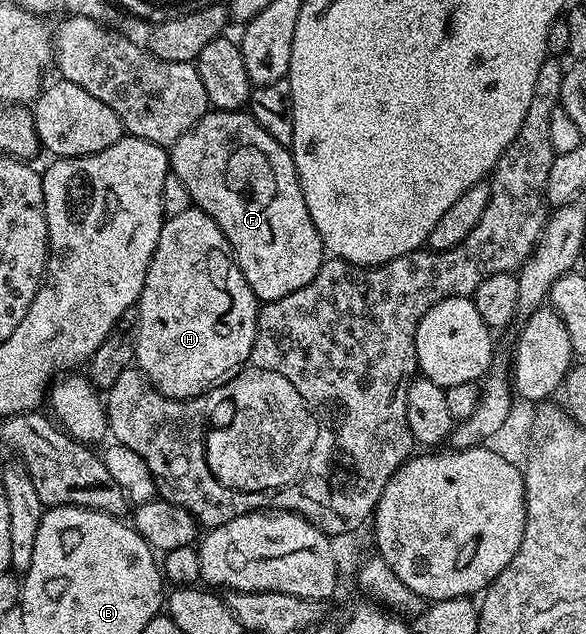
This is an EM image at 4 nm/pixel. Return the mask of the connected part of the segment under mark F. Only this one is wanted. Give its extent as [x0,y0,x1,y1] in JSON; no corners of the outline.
[169,109,327,303]

